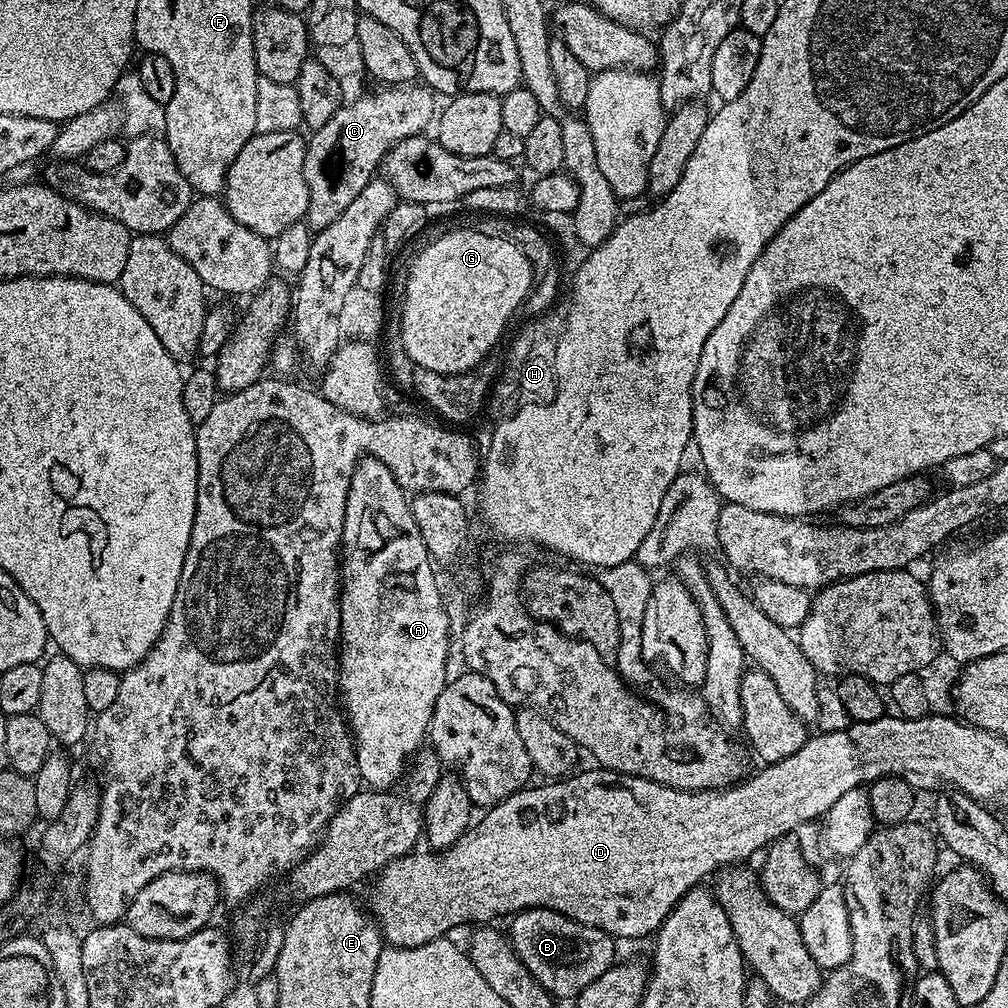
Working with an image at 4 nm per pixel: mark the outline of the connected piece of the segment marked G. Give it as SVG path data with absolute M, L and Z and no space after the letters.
M464 228L461 232L448 232L445 236L440 236L437 240L432 240L416 257L412 260L412 265L408 268L408 281L404 284L404 305L399 305L399 312L402 318L402 343L406 348L406 353L413 360L416 368L434 370L438 374L453 376L463 372L473 371L485 363L484 359L492 352L492 347L500 340L500 335L504 332L504 327L512 320L512 315L528 299L528 292L532 284L532 264L527 260L527 254L514 241L505 240L502 237L490 238L490 234L479 230Z

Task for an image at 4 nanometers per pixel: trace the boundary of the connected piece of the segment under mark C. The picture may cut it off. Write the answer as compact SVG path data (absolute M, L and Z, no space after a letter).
M384 86L381 92L368 92L357 100L341 103L334 118L326 122L326 126L315 129L307 137L304 150L304 177L306 178L306 190L308 191L308 214L306 223L309 229L319 230L330 226L362 190L377 175L378 169L384 161L384 156L396 144L402 142L408 136L418 136L425 131L424 127L433 123L438 112L437 97L427 87L419 86Z

